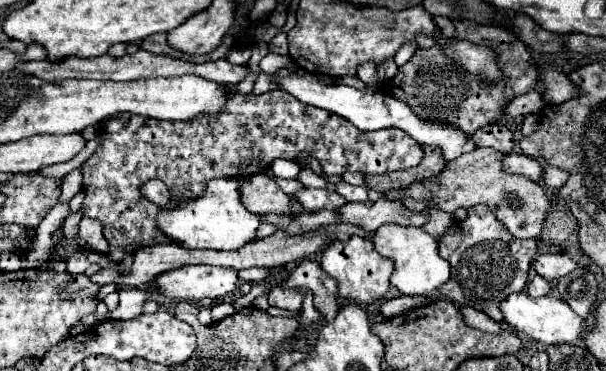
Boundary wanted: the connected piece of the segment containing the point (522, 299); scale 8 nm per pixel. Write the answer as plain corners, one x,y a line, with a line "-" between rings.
524,292
520,294
510,294
506,300
500,304
504,320
512,324
516,330
526,334
532,340
544,342
544,344
576,344
584,338
584,334
590,330
590,326
580,318
564,300
554,298
554,296
544,296
544,298
532,298

